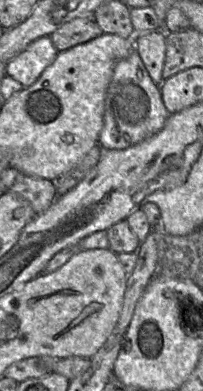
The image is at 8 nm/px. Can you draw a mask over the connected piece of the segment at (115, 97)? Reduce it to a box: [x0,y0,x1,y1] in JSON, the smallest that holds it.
[98,46,169,149]

